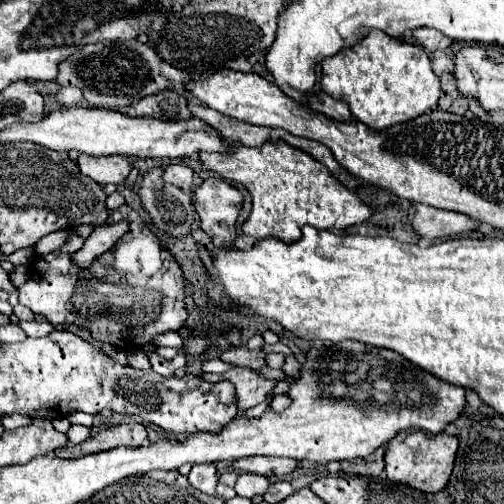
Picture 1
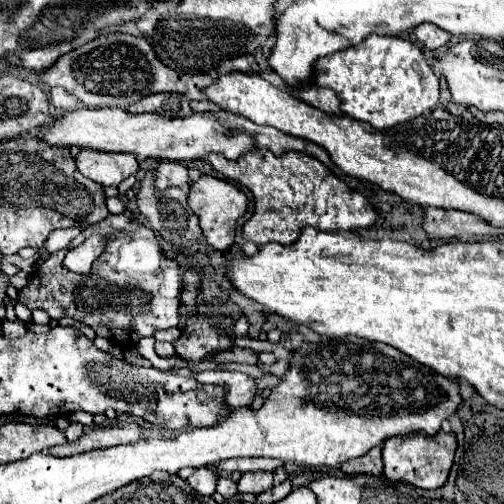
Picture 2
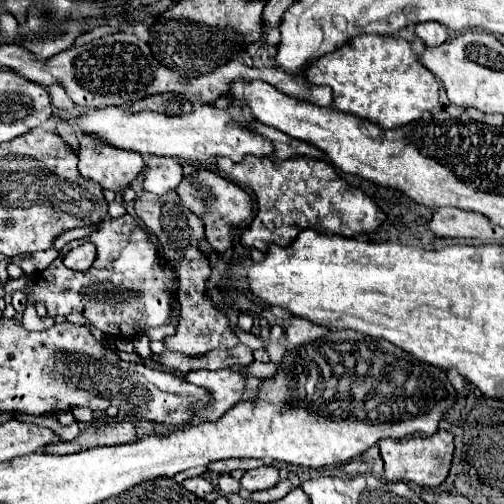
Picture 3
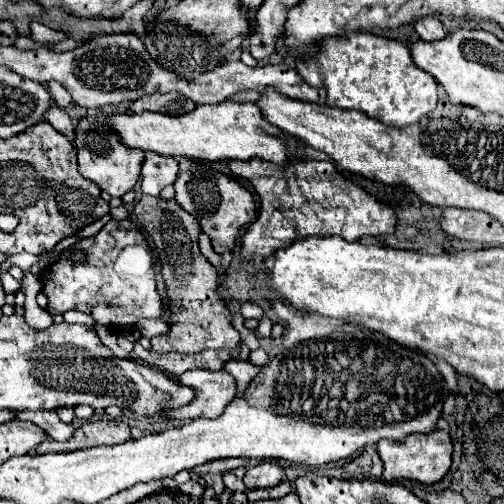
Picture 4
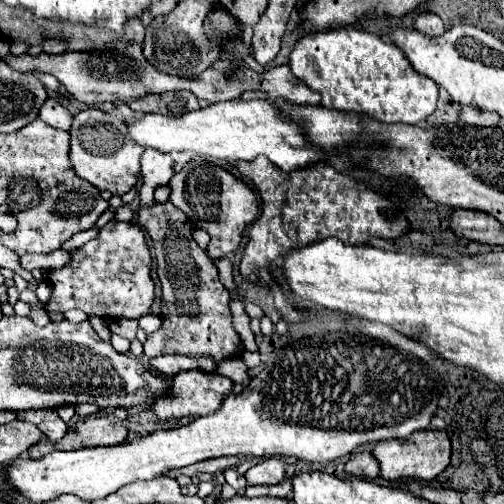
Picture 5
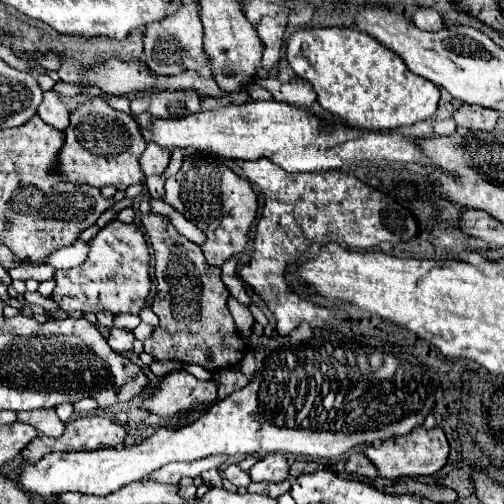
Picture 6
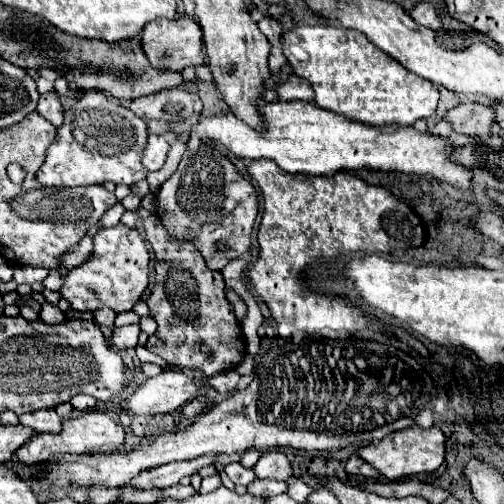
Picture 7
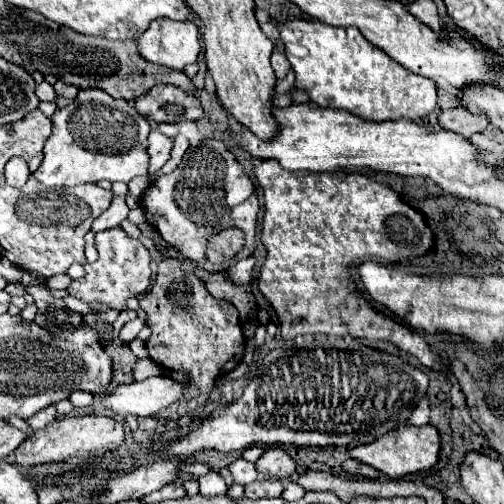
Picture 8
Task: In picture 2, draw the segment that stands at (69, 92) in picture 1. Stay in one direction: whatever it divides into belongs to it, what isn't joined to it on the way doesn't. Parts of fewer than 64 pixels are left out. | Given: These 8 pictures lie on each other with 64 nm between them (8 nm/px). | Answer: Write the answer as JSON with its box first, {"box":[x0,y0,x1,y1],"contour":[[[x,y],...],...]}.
{"box":[52,88,82,110],"contour":[[[52,88],[52,104],[58,110],[76,110],[82,106],[76,96],[70,96],[64,88]]]}

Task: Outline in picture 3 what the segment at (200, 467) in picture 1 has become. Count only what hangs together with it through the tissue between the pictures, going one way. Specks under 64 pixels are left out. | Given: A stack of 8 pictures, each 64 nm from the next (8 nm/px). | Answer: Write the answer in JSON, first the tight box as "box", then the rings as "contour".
{"box":[186,476,214,498],"contour":[[[194,476],[194,478],[188,478],[186,480],[186,488],[190,492],[194,492],[196,496],[204,498],[206,494],[210,494],[214,490],[214,484],[210,480],[206,480],[204,476]]]}

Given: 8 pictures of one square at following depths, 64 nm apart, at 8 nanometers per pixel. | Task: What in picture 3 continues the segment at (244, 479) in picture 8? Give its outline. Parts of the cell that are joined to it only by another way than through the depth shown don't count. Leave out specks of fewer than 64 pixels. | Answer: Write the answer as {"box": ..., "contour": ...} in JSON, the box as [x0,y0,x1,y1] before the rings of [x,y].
{"box":[218,474,240,496],"contour":[[[222,474],[220,480],[218,480],[218,488],[222,490],[224,496],[228,494],[236,494],[240,490],[240,482],[236,478],[232,478],[230,474]]]}

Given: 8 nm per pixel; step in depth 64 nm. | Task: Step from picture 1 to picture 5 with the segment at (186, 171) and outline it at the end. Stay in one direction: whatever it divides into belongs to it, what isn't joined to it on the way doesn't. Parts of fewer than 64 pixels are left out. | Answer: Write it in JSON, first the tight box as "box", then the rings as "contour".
{"box":[140,148,174,204],"contour":[[[146,148],[142,154],[142,188],[140,200],[146,204],[154,202],[154,190],[166,186],[174,176],[174,160],[170,154],[162,154],[154,148]]]}

